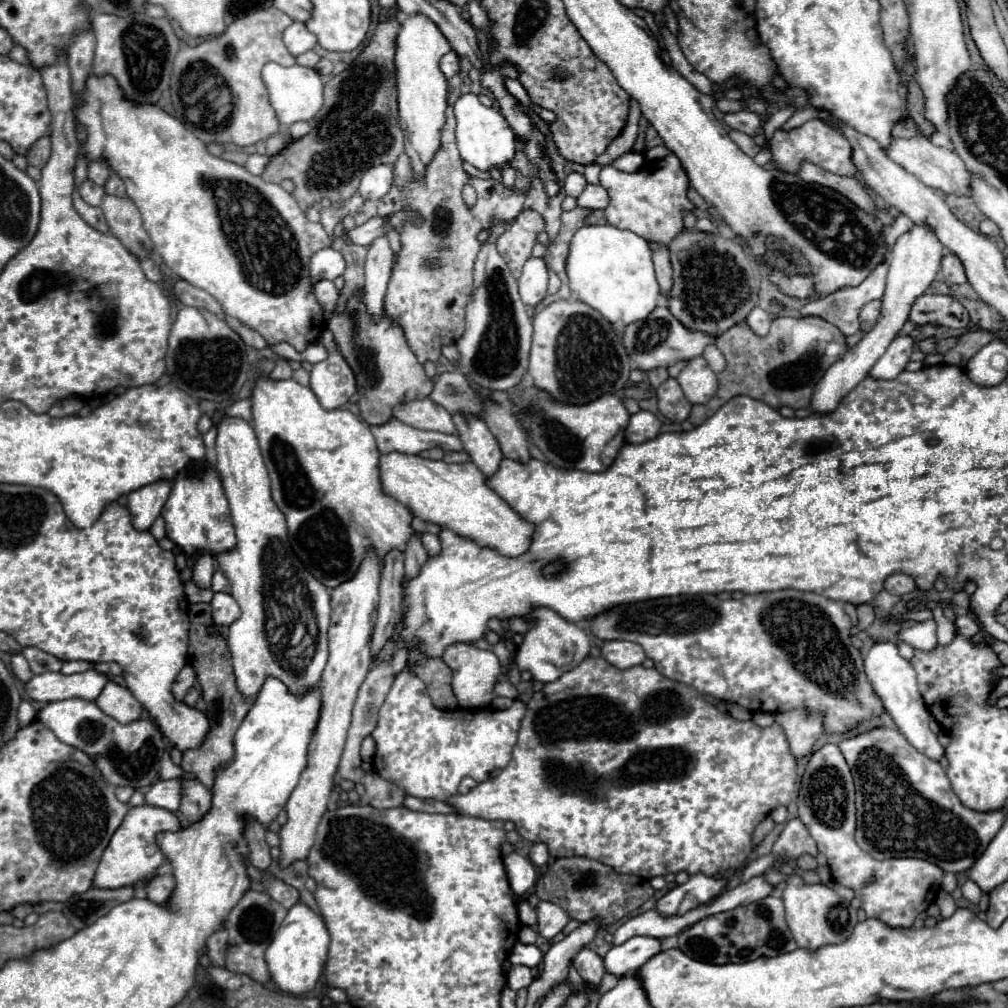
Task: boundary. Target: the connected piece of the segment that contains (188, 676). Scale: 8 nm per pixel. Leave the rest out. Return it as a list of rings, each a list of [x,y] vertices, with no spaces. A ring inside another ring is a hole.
[[[187,665],[181,669],[181,673],[177,675],[175,683],[173,683],[173,695],[177,701],[183,701],[185,693],[195,685],[195,671]]]

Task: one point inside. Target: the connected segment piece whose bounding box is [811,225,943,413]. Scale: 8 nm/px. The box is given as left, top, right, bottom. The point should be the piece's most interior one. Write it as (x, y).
(915, 259)

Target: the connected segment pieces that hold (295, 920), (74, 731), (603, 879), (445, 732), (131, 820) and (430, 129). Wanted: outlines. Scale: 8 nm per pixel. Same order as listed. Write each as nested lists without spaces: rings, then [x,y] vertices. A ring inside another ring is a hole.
[[[297,901],[285,921],[281,923],[281,929],[277,931],[277,937],[273,937],[265,959],[269,965],[269,973],[277,987],[285,993],[301,995],[315,987],[315,983],[321,977],[321,971],[327,961],[327,947],[329,947],[329,931],[325,927],[325,921],[319,913],[315,913],[307,903]]]
[[[81,697],[49,703],[37,713],[37,719],[43,725],[47,725],[57,735],[57,739],[85,751],[95,761],[97,769],[109,783],[129,785],[137,789],[137,787],[147,787],[157,779],[161,757],[165,751],[165,741],[163,733],[151,719],[137,719],[123,725],[113,717],[105,715],[95,705],[95,701],[85,701]],[[135,753],[137,753],[137,765],[131,765],[129,761],[135,757]]]
[[[567,857],[557,859],[547,869],[547,873],[537,881],[535,893],[543,901],[561,905],[571,919],[585,923],[599,917],[601,925],[605,927],[641,907],[649,897],[653,897],[655,889],[647,879],[641,879],[637,875],[621,875],[601,861],[593,861],[587,857]]]
[[[403,671],[395,677],[393,687],[379,709],[379,721],[371,737],[377,743],[373,769],[383,779],[395,783],[419,799],[445,801],[457,793],[463,777],[487,781],[497,777],[509,763],[525,703],[515,699],[509,709],[451,709],[443,711],[431,703],[425,683]]]
[[[151,805],[131,807],[127,811],[121,827],[111,837],[111,841],[99,861],[99,867],[93,877],[93,887],[117,889],[117,887],[125,887],[125,885],[135,885],[135,883],[147,879],[149,875],[153,875],[165,861],[161,849],[155,843],[155,835],[159,831],[177,831],[177,829],[181,829],[179,819],[167,809],[157,809]]]
[[[423,13],[409,15],[395,39],[395,85],[399,101],[399,125],[405,135],[405,153],[413,163],[415,177],[421,177],[427,163],[441,145],[441,127],[447,107],[447,79],[439,71],[441,55],[449,53],[451,45],[439,27]]]

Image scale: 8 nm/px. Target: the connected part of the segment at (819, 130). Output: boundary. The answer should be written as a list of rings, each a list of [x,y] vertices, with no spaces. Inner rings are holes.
[[[811,119],[793,131],[781,131],[781,129],[775,131],[773,139],[769,141],[769,147],[773,151],[773,161],[779,165],[779,169],[783,169],[787,173],[797,173],[797,167],[801,161],[811,161],[811,163],[819,165],[821,169],[835,173],[835,175],[855,175],[857,173],[857,169],[851,161],[849,141],[833,127],[825,125],[821,119]]]

